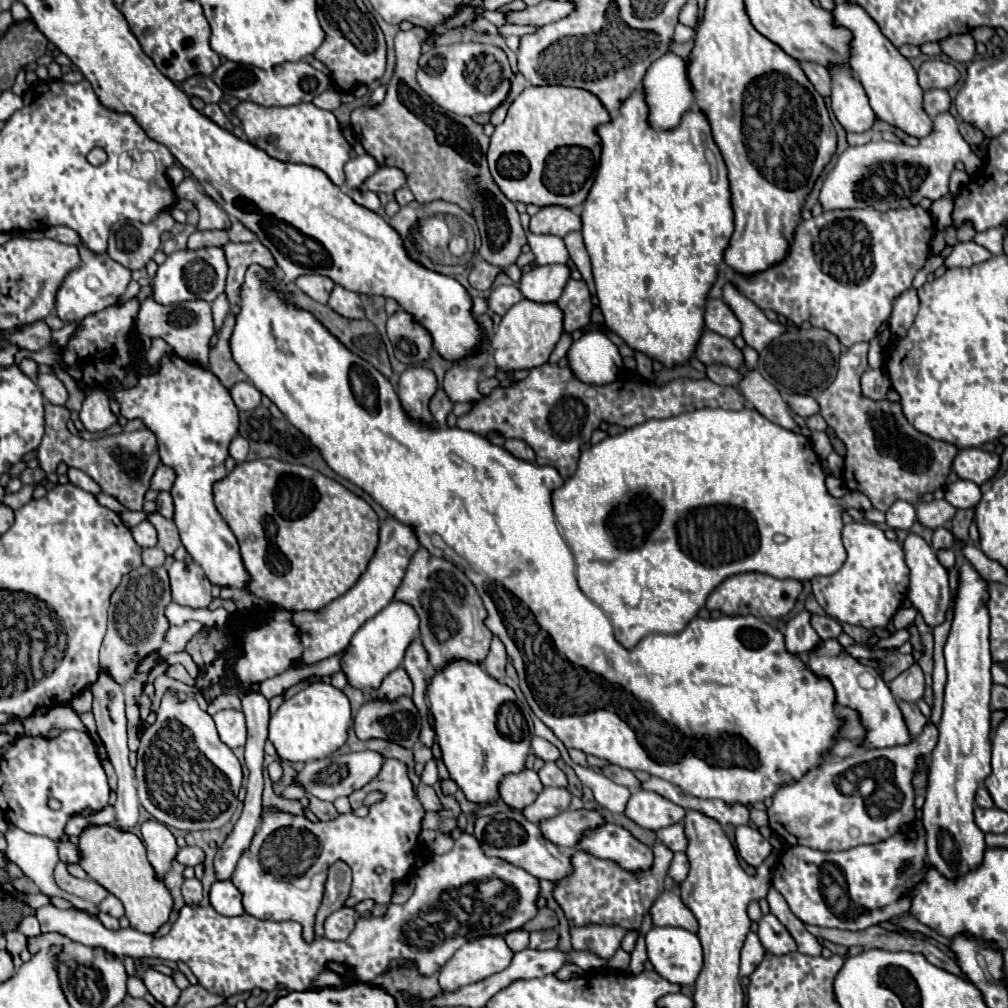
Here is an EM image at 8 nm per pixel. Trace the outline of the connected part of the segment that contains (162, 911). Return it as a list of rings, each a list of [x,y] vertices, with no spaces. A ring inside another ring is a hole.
[[[98,826],[86,828],[86,832],[82,832],[80,836],[78,846],[82,852],[82,868],[92,880],[96,880],[110,894],[122,900],[130,928],[144,934],[154,934],[168,922],[174,906],[172,894],[156,876],[152,864],[146,858],[146,848],[138,836],[134,836],[132,832],[118,832],[114,826]]]

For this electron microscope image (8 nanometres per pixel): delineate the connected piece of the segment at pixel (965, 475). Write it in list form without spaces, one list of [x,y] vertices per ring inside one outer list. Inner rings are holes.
[[[964,448],[956,454],[952,470],[962,480],[970,480],[974,484],[984,484],[998,472],[1000,456],[992,452],[984,452],[980,448]]]

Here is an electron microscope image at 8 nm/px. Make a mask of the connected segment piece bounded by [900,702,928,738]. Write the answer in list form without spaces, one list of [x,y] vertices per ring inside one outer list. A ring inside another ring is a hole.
[[[900,702],[900,710],[902,710],[902,714],[904,714],[904,720],[906,720],[908,728],[910,728],[912,738],[920,736],[922,730],[924,730],[924,726],[928,724],[928,718],[920,712],[920,708],[918,708],[916,704],[902,704],[902,702]]]

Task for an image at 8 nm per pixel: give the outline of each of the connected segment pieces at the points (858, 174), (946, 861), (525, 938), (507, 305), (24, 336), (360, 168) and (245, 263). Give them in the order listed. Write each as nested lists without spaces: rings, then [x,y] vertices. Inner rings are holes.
[[[950,112],[938,114],[932,122],[932,132],[922,138],[918,146],[894,144],[886,140],[872,140],[864,146],[850,146],[824,180],[820,190],[820,204],[824,210],[872,206],[880,212],[886,212],[892,208],[914,206],[922,198],[940,200],[948,194],[948,178],[956,162],[976,162],[976,170],[982,166],[982,160],[958,132],[958,120]]]
[[[970,564],[960,566],[958,596],[954,602],[954,620],[944,646],[948,682],[944,692],[944,712],[938,724],[940,740],[932,752],[926,802],[922,808],[922,826],[926,832],[928,860],[946,878],[976,868],[986,850],[984,832],[974,822],[974,794],[980,782],[992,772],[990,744],[990,648],[988,648],[988,582],[974,572]]]
[[[514,930],[514,932],[508,932],[508,934],[504,936],[504,940],[506,940],[506,944],[508,944],[514,952],[520,952],[522,948],[528,946],[530,934],[528,934],[526,930]]]
[[[498,286],[486,298],[490,312],[494,312],[498,316],[504,316],[520,300],[522,300],[522,294],[516,286]]]
[[[38,322],[38,324],[32,324],[32,326],[24,326],[12,334],[6,334],[2,332],[4,338],[8,338],[10,342],[18,344],[20,348],[24,350],[30,350],[30,352],[36,352],[36,350],[42,350],[50,344],[50,330],[44,326],[44,322]]]
[[[368,154],[350,158],[344,166],[346,172],[346,186],[348,188],[358,188],[358,184],[362,184],[368,176],[372,176],[378,170],[378,164],[374,164],[374,158]]]
[[[258,240],[248,242],[248,244],[228,242],[224,246],[224,252],[226,252],[228,268],[230,268],[228,280],[226,280],[226,298],[228,298],[230,306],[236,306],[240,302],[240,290],[244,284],[244,274],[246,274],[250,264],[258,264],[272,274],[278,270],[278,264],[272,258],[270,250]]]

